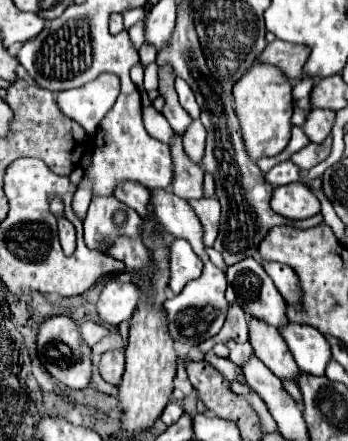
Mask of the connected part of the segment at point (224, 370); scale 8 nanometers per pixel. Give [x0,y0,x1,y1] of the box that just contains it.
[204,353,240,381]

